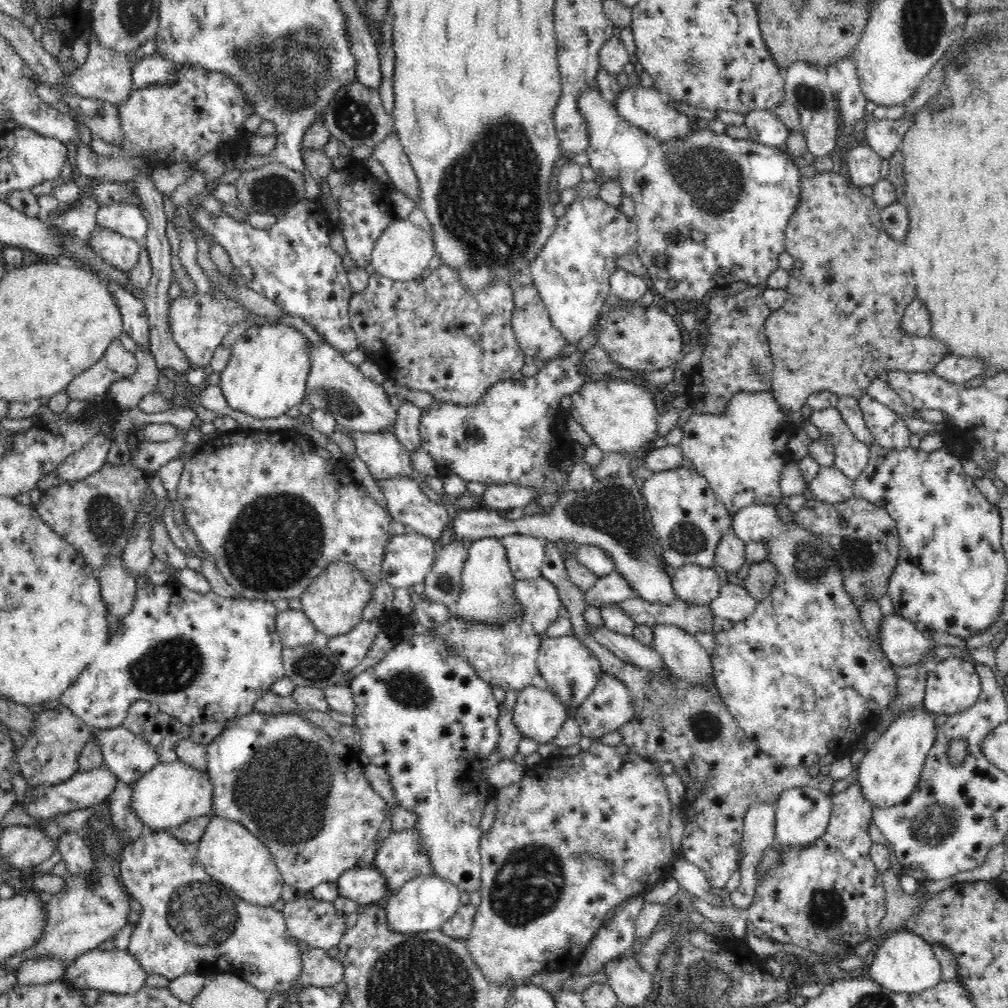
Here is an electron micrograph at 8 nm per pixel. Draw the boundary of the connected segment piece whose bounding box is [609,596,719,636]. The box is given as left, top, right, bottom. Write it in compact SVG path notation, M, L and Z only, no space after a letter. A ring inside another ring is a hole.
M637 596L609 606L621 608L637 625L676 625L694 636L716 631L719 625L710 605L688 604L679 598L672 604L652 604Z

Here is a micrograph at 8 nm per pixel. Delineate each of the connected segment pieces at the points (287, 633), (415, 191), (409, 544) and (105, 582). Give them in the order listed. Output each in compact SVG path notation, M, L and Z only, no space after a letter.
M302 609L278 612L275 625L284 647L304 646L318 636L316 628Z
M390 133L376 146L373 155L385 168L392 184L414 200L416 207L420 206L420 187L409 158L403 151L400 139L396 133Z
M411 531L394 535L385 548L382 578L394 588L422 584L435 562L434 543Z
M110 556L97 575L101 582L101 595L107 608L107 616L112 616L121 623L132 610L137 580L123 568L121 556Z

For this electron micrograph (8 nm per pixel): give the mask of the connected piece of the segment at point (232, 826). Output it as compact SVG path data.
M212 815L210 825L198 843L197 860L218 884L231 888L250 904L266 907L280 900L285 880L269 848L244 825Z

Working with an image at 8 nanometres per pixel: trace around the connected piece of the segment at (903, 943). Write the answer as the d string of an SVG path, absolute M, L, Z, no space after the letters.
M902 928L884 936L875 952L872 964L865 971L865 977L872 979L880 986L904 994L918 994L934 988L941 981L942 968L931 944L920 935Z

